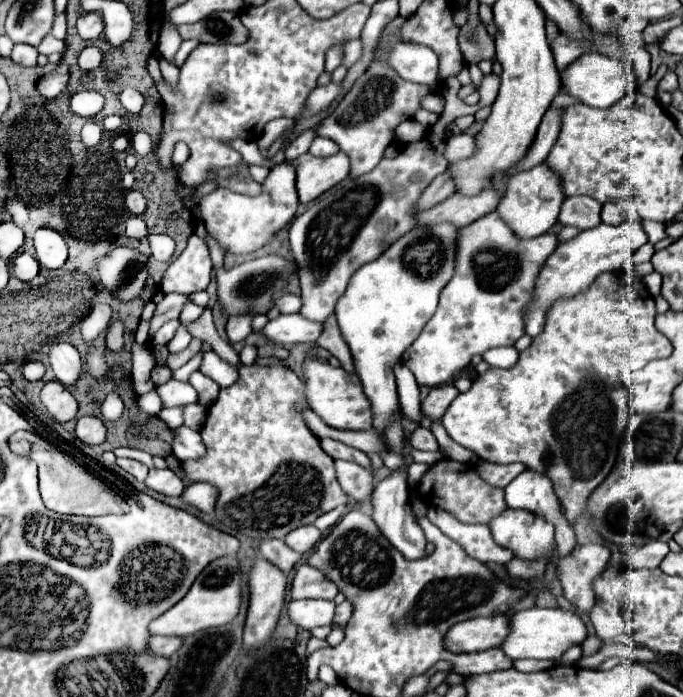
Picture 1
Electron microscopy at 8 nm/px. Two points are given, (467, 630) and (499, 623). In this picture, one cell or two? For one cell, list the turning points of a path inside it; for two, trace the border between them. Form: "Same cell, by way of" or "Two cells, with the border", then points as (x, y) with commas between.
Same cell, by way of (484, 630)

